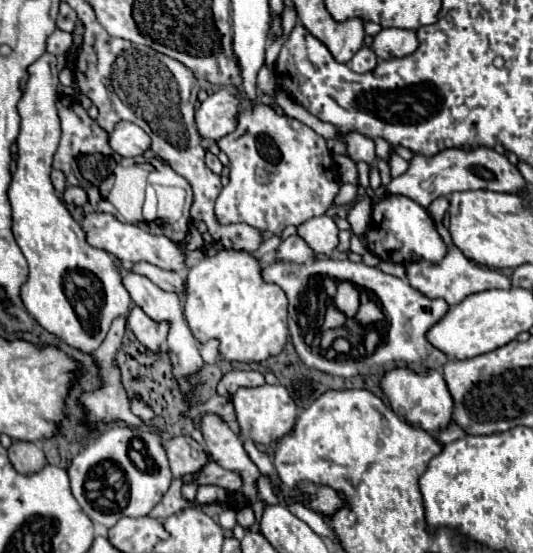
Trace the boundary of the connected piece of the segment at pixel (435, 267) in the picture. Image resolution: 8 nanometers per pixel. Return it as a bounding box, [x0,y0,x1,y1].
[406,222,510,307]

